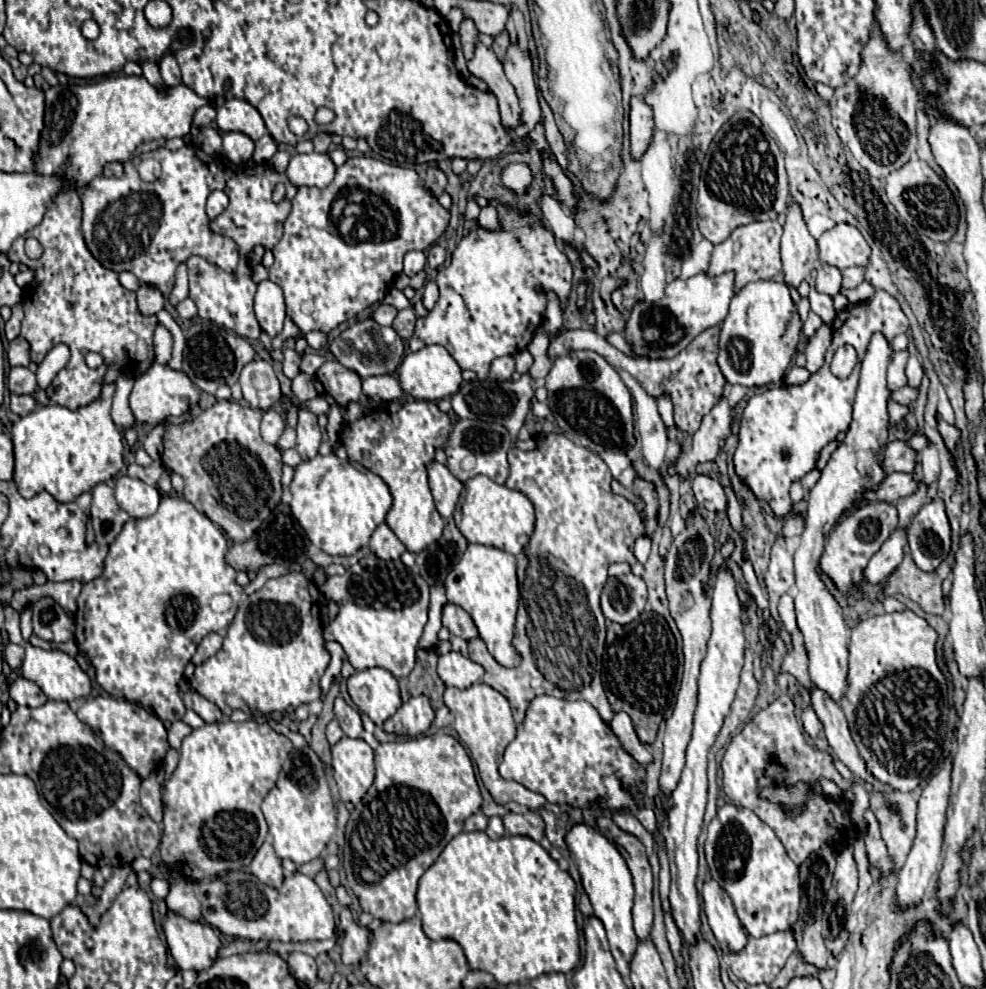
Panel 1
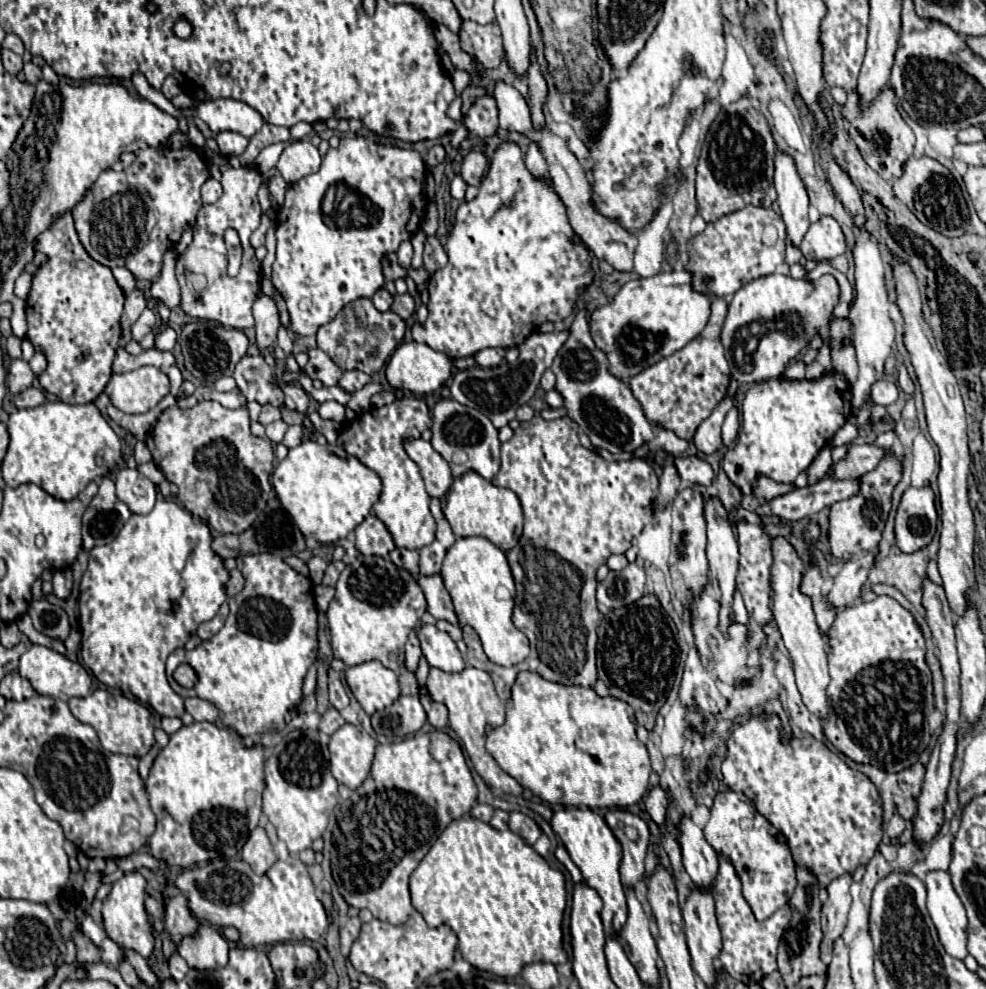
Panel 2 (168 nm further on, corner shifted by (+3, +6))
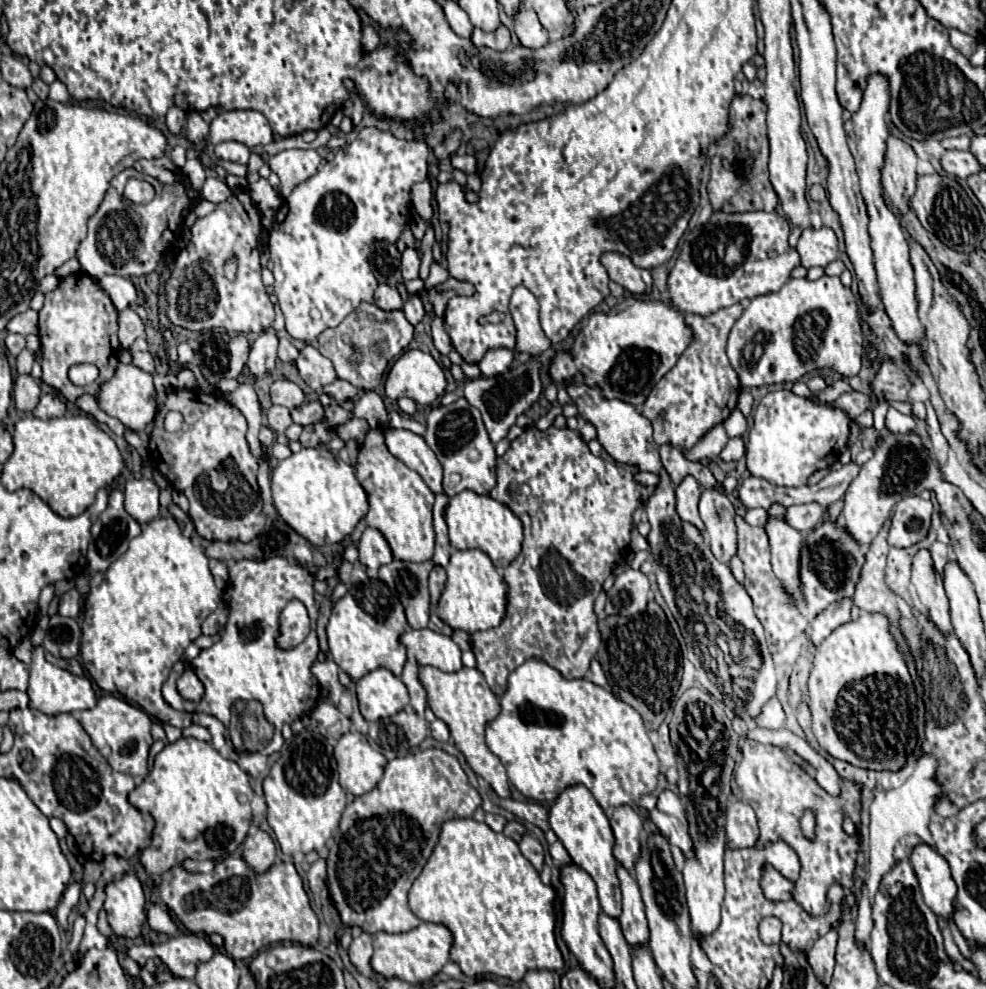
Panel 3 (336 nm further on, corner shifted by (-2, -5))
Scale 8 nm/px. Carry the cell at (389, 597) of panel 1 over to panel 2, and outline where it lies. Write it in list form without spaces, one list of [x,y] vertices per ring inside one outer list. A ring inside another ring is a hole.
[[[375,557],[371,565],[347,565],[339,575],[335,589],[337,593],[327,609],[333,655],[347,667],[377,659],[397,673],[403,667],[407,635],[419,625],[419,619],[427,609],[417,579],[407,571],[397,569],[389,559]]]

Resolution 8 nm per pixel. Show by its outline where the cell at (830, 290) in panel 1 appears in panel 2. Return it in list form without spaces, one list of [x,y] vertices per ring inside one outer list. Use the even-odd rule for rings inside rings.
[[[767,275],[759,277],[755,281],[749,281],[743,285],[735,295],[733,301],[729,303],[729,313],[723,325],[721,341],[725,347],[725,359],[731,367],[731,377],[737,379],[739,383],[757,383],[765,381],[771,377],[783,375],[785,367],[789,361],[793,361],[809,343],[811,337],[821,337],[829,339],[829,349],[831,349],[831,369],[841,371],[845,375],[845,381],[851,385],[857,379],[857,359],[851,343],[845,343],[845,339],[851,337],[851,323],[849,321],[831,321],[833,319],[833,309],[839,303],[839,285],[833,275],[823,275],[817,281],[807,281],[807,279],[793,279],[787,275]]]

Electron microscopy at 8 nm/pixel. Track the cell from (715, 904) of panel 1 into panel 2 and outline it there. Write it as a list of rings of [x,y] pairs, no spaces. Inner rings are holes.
[[[683,817],[677,825],[677,831],[679,831],[683,867],[691,875],[693,883],[701,889],[713,887],[719,863],[717,853],[703,837],[703,829],[699,829],[689,817]]]

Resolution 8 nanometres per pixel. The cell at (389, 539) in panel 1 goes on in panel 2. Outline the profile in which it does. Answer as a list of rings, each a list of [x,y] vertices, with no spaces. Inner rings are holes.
[[[367,515],[363,523],[355,527],[355,547],[363,555],[385,557],[389,551],[395,549],[395,543],[387,527],[375,515]]]

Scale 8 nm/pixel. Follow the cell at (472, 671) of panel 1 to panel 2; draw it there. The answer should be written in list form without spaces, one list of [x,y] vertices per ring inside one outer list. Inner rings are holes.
[[[419,625],[415,631],[421,643],[421,651],[431,667],[439,667],[447,673],[463,671],[463,657],[447,633],[439,631],[435,625]]]

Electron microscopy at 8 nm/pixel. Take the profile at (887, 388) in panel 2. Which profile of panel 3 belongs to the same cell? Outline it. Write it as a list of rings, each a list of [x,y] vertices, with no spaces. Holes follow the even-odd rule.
[[[852,390],[852,392],[848,392],[848,394],[842,394],[836,402],[832,402],[832,404],[828,404],[828,406],[838,406],[840,410],[846,410],[846,414],[848,414],[850,418],[854,418],[854,416],[862,414],[864,410],[874,410],[876,402],[874,402],[874,398],[872,398],[870,394]]]

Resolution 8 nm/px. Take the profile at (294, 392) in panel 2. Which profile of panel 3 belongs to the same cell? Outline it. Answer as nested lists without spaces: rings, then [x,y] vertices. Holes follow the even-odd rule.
[[[276,380],[270,386],[270,398],[274,404],[286,406],[290,410],[304,404],[304,392],[290,380]]]

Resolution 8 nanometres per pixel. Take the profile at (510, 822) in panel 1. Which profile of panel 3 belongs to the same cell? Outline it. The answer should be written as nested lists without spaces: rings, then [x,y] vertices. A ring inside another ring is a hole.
[[[528,832],[522,836],[522,840],[520,840],[520,850],[522,850],[522,854],[532,862],[532,866],[540,872],[542,870],[542,864],[544,864],[544,850],[542,850],[542,844],[534,838],[534,836],[530,836]]]

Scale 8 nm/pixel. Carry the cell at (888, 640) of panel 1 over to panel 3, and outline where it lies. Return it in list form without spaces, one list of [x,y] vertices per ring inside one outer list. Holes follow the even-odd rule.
[[[862,614],[858,620],[846,622],[842,626],[838,626],[838,630],[834,630],[818,648],[816,648],[816,656],[814,656],[814,664],[812,664],[812,672],[808,678],[808,690],[810,690],[810,710],[812,710],[812,730],[814,736],[818,740],[818,744],[834,758],[850,762],[852,766],[858,768],[868,768],[868,770],[900,770],[906,766],[908,756],[914,752],[914,748],[918,746],[918,734],[916,734],[916,720],[918,720],[918,706],[916,706],[916,688],[910,676],[910,670],[906,666],[906,660],[902,656],[902,652],[898,650],[896,638],[890,632],[890,622],[884,614]]]

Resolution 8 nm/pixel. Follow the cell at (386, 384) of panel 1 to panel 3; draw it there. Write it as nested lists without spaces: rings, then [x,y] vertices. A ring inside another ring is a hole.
[[[336,380],[334,384],[324,386],[324,392],[326,392],[330,398],[334,398],[338,404],[344,404],[346,400],[356,400],[360,390],[358,390],[356,386],[352,386],[350,382],[346,382],[346,380]]]

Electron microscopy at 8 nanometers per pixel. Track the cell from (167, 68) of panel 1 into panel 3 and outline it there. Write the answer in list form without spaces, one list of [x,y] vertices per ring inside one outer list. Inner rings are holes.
[[[172,106],[166,114],[166,124],[168,124],[168,130],[172,134],[180,134],[182,132],[182,126],[184,126],[184,118],[186,118],[186,112],[178,106]]]

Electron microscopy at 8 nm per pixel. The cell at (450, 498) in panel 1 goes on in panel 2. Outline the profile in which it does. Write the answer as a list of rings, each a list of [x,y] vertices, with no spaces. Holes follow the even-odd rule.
[[[421,437],[405,439],[403,447],[405,447],[405,453],[419,465],[427,493],[437,499],[445,497],[445,493],[453,483],[453,475],[447,461],[431,447],[429,441]]]

